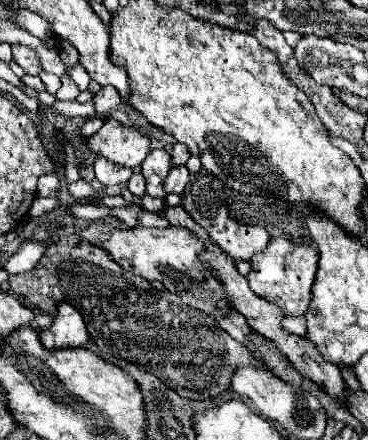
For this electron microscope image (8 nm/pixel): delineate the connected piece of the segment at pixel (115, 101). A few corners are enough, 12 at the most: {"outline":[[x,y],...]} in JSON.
{"outline":[[112,86],[94,94],[96,114],[106,114],[120,104]]}

